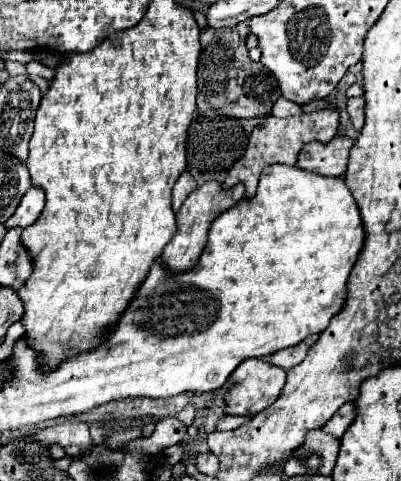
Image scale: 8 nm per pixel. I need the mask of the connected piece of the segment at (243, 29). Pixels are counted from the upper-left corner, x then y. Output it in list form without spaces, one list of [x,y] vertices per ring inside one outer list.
[[[248,20],[241,22],[232,27],[221,28],[221,30],[215,30],[215,28],[207,28],[207,30],[203,30],[201,32],[201,56],[199,56],[199,92],[197,92],[197,108],[199,108],[199,112],[201,114],[205,114],[205,116],[235,116],[235,118],[265,118],[265,116],[269,116],[271,114],[271,106],[277,102],[277,98],[281,96],[281,90],[279,90],[279,84],[275,82],[275,78],[273,78],[273,74],[263,66],[263,64],[259,64],[259,62],[253,62],[251,58],[249,58],[249,50],[247,50],[247,46],[245,46],[245,40],[247,40],[247,36],[249,36],[251,32],[249,32],[248,28]]]

